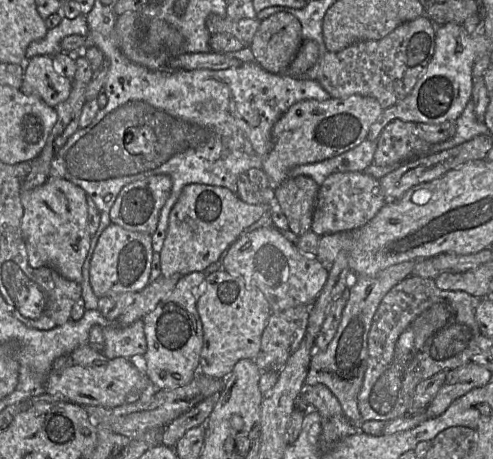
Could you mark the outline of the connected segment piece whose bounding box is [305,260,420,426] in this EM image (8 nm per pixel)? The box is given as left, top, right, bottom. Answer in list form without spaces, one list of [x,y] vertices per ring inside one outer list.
[[[410,260],[399,264],[392,265],[373,277],[357,276],[351,273],[348,296],[345,307],[342,312],[342,317],[338,329],[329,343],[328,347],[321,351],[315,350],[311,355],[309,369],[305,378],[305,385],[323,384],[334,394],[338,399],[344,415],[355,426],[359,426],[364,422],[358,409],[357,397],[363,384],[363,378],[367,369],[368,363],[368,333],[371,327],[373,316],[387,292],[403,279],[411,275],[415,265],[420,260]]]

